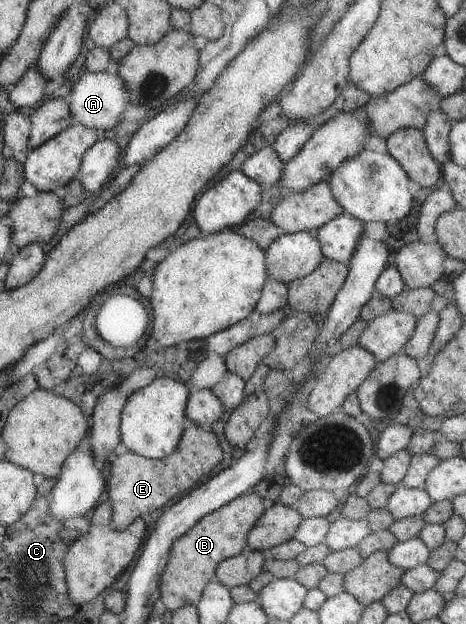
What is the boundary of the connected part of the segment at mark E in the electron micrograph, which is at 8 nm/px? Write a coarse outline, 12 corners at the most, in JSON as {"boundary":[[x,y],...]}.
{"boundary":[[185,428],[161,459],[125,451],[105,485],[122,530],[195,487],[222,458]]}

